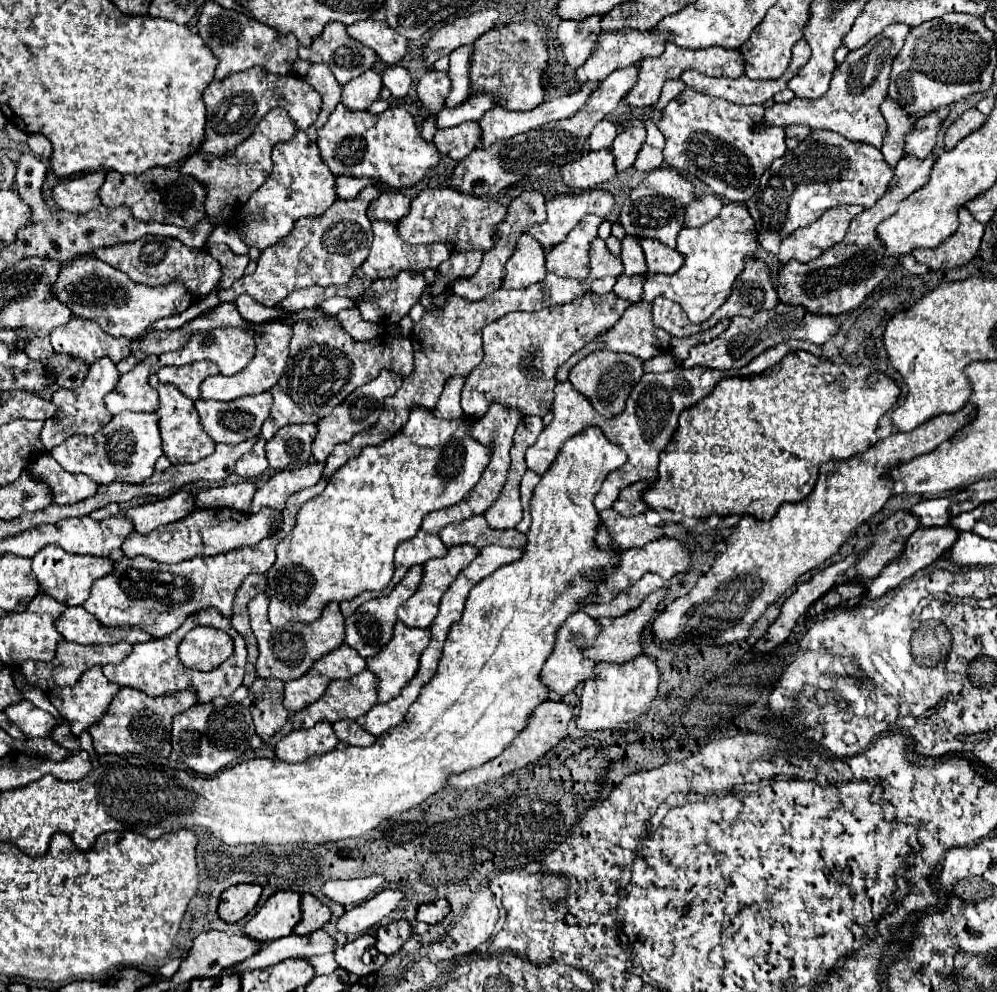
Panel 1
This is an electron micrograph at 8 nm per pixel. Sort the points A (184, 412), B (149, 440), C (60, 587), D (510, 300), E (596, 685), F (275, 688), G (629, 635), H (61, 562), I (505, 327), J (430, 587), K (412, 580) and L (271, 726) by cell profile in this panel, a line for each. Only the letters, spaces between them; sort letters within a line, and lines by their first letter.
A
B
C H
D
E
F L
G
I
J
K

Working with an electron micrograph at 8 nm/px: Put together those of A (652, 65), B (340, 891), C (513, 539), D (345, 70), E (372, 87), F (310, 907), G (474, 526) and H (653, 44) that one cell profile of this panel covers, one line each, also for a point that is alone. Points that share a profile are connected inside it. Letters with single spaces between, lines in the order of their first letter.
A
B
C G
D
E
F
H

